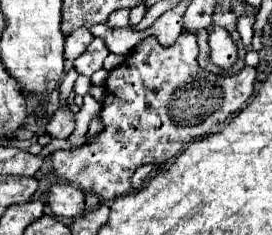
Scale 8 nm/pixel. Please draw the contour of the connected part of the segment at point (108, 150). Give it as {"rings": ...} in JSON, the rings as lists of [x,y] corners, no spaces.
{"rings":[[[184,30],[170,48],[164,48],[154,36],[144,38],[128,54],[126,64],[114,68],[106,80],[106,96],[100,112],[100,118],[106,124],[104,132],[94,142],[82,148],[56,150],[52,154],[54,172],[68,182],[76,182],[76,186],[80,186],[84,192],[94,192],[106,200],[112,200],[132,190],[130,178],[136,172],[136,168],[140,168],[142,164],[162,164],[174,158],[176,154],[186,150],[190,142],[208,134],[212,126],[226,122],[232,114],[240,112],[254,92],[256,70],[246,66],[236,76],[216,76],[200,72],[196,56],[198,56],[198,44],[194,34],[188,30]]]}

